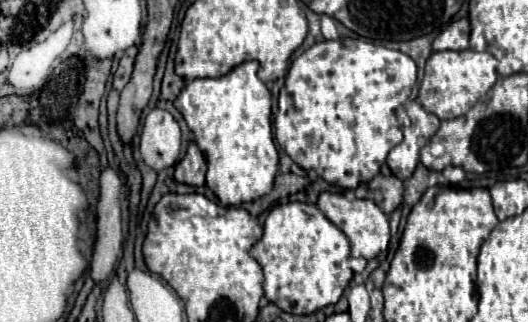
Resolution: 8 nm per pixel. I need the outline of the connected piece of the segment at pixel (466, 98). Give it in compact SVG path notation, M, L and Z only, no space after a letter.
M445 50L433 52L425 66L425 76L419 86L419 104L439 120L453 120L471 110L497 82L497 60L487 52L475 50Z

